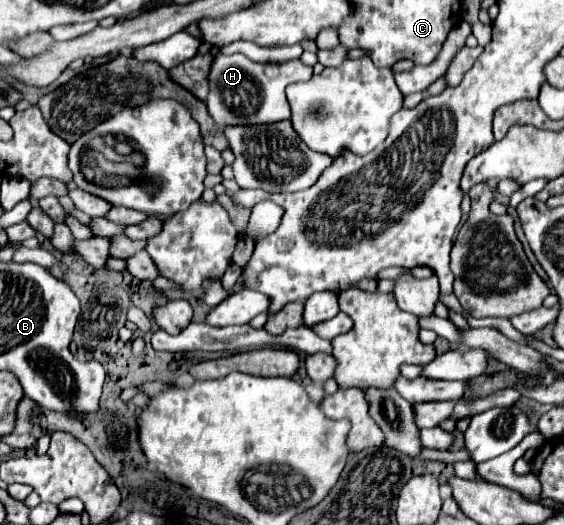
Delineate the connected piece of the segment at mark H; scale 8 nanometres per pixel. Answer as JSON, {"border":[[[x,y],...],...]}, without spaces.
{"border":[[[216,54],[210,70],[210,94],[206,100],[208,112],[218,126],[228,124],[272,124],[290,118],[290,102],[286,100],[286,86],[300,80],[310,80],[312,68],[300,60],[284,64],[258,64],[242,54]]]}

